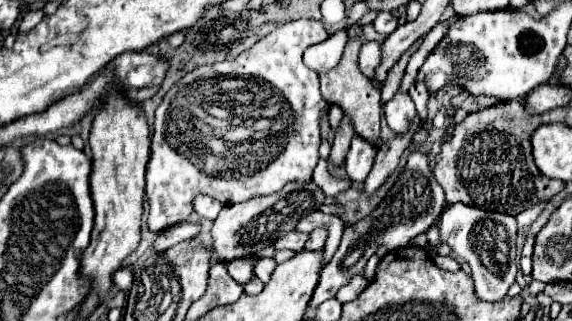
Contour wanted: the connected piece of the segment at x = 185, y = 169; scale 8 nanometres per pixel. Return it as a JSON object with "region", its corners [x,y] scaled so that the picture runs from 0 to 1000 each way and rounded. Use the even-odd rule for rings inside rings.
{"region":[[[521,59],[521,65],[507,65],[500,78],[490,78],[483,97],[476,97],[465,121],[451,128],[441,153],[420,165],[413,184],[406,190],[388,190],[388,196],[374,196],[374,202],[357,202],[346,209],[339,221],[332,221],[329,234],[322,234],[311,259],[301,265],[301,277],[287,296],[283,321],[273,340],[273,377],[269,377],[269,421],[266,421],[266,452],[262,452],[262,502],[255,520],[255,620],[259,620],[259,713],[276,726],[287,720],[308,695],[318,695],[325,682],[336,676],[336,620],[350,601],[367,607],[374,620],[381,620],[392,639],[406,639],[406,632],[420,632],[430,620],[441,620],[448,607],[469,607],[469,601],[483,601],[490,595],[503,564],[538,564],[545,558],[545,533],[556,508],[556,458],[559,458],[559,396],[556,396],[556,371],[563,340],[577,340],[577,321],[566,315],[566,302],[559,296],[559,271],[556,271],[556,227],[538,215],[528,190],[528,165],[535,159],[535,146],[563,134],[573,121],[573,103],[566,90],[566,78],[559,65],[545,65],[545,59]],[[385,502],[399,502],[402,533],[378,533],[378,508]]]}

